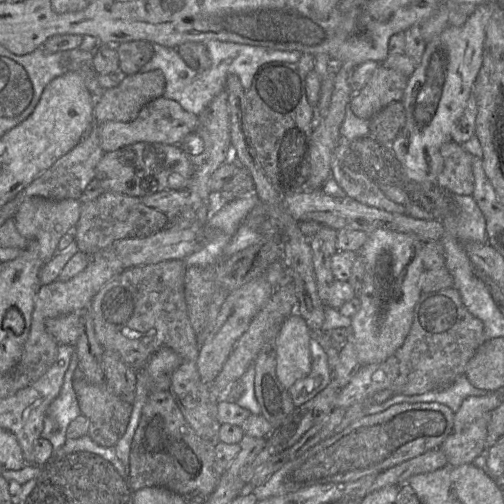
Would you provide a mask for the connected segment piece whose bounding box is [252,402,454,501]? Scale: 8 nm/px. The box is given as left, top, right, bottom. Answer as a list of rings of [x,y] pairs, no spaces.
[[[399,403],[383,412],[365,415],[339,433],[332,433],[301,456],[283,465],[266,482],[252,489],[258,501],[285,495],[317,484],[348,483],[362,477],[377,475],[428,451],[439,449],[453,432],[454,412],[439,403]]]

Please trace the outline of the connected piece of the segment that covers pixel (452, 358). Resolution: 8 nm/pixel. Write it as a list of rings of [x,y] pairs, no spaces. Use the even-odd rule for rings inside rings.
[[[457,289],[422,293],[414,308],[413,322],[404,343],[386,360],[361,366],[349,383],[341,388],[335,407],[348,409],[374,393],[389,389],[395,395],[416,395],[450,386],[465,374],[468,361],[485,341],[484,326],[464,306]]]

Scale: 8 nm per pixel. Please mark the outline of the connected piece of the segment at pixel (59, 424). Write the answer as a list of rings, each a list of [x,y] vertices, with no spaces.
[[[75,351],[65,374],[60,394],[53,400],[47,410],[41,438],[50,441],[55,453],[63,448],[67,440],[66,430],[69,424],[81,415],[73,386],[77,365],[77,353]]]

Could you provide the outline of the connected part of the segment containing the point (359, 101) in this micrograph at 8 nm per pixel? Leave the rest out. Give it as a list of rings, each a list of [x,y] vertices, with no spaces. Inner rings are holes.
[[[379,65],[365,86],[352,94],[348,108],[357,117],[369,121],[390,103],[401,101],[407,80],[400,72]]]

